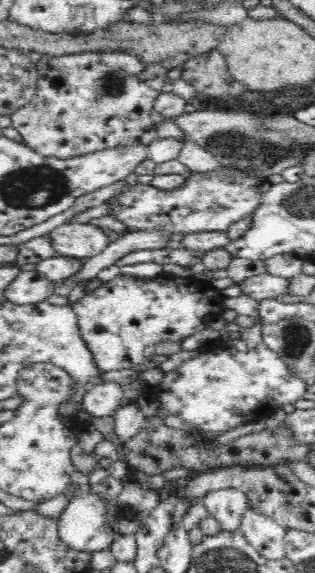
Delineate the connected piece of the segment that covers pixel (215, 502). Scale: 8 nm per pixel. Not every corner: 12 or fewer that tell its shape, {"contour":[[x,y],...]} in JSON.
{"contour":[[212,489],[200,499],[223,531],[238,530],[248,496]]}

